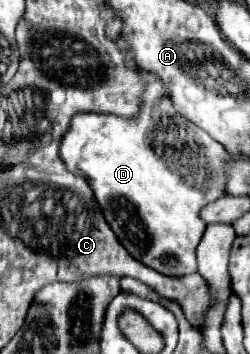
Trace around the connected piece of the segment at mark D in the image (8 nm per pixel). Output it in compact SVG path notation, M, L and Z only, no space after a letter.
M160 81L146 83L136 117L76 113L60 141L58 155L70 173L80 173L88 179L106 223L134 259L162 275L190 275L196 271L194 249L204 231L204 223L198 213L206 203L222 195L226 183L224 163L228 153L218 141L212 141L208 133L174 111Z

